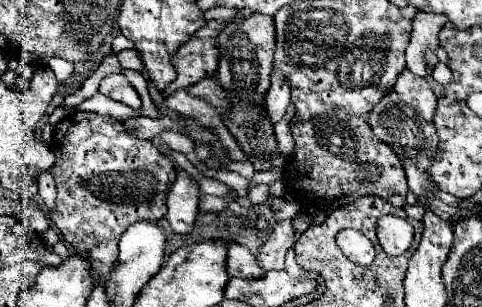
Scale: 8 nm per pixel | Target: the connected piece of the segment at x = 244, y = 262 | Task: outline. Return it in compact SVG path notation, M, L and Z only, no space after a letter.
M227 244L227 274L237 276L237 278L261 278L265 270L259 270L255 256L241 244Z

